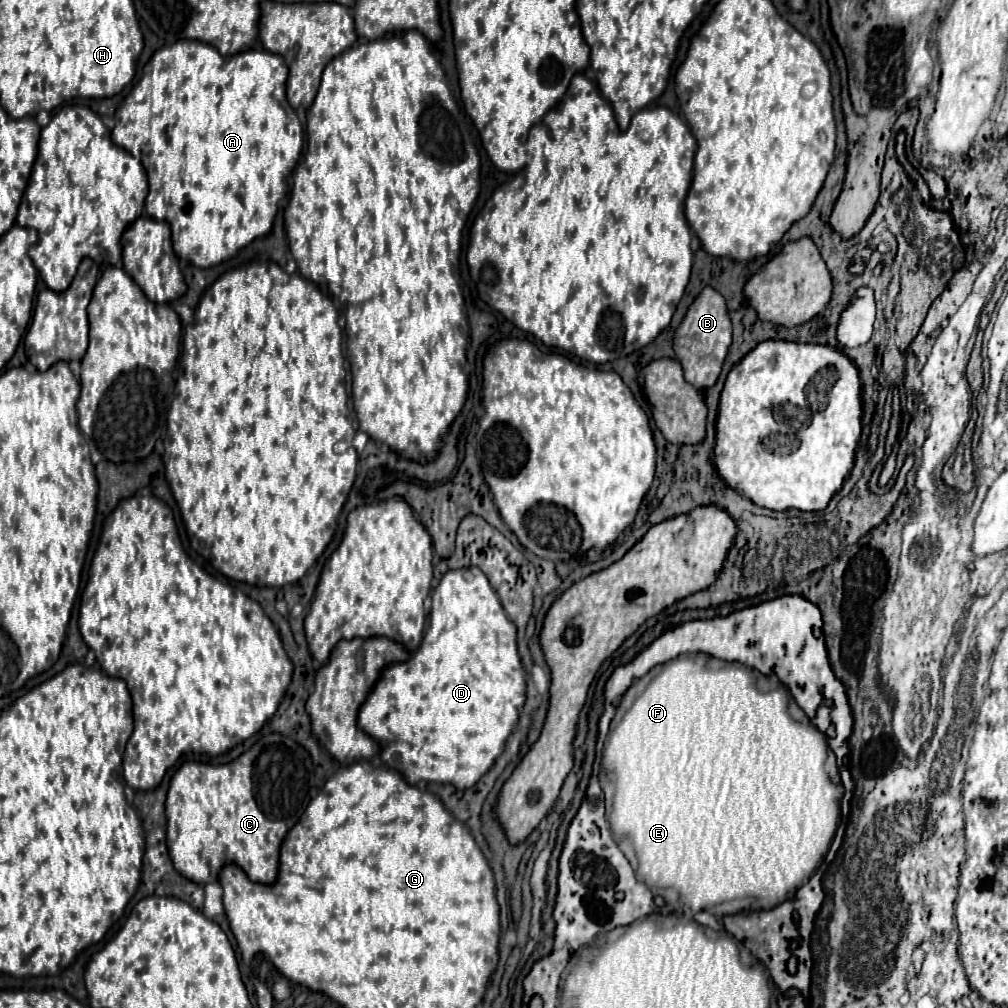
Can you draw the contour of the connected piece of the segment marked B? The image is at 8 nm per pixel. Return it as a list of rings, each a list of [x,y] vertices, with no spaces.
[[[705,287],[699,293],[699,297],[693,301],[693,305],[689,307],[673,339],[673,349],[675,349],[677,361],[681,363],[685,371],[687,383],[691,383],[701,393],[711,389],[719,379],[729,345],[731,345],[731,321],[725,307],[725,299],[715,289]]]

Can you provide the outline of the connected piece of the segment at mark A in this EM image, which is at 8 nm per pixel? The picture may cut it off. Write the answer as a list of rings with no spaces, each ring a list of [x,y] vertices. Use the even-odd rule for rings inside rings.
[[[177,41],[171,47],[159,49],[147,67],[143,69],[143,77],[133,87],[133,91],[125,97],[123,105],[117,109],[117,125],[113,129],[113,141],[123,147],[125,151],[137,151],[139,161],[143,163],[147,177],[149,177],[149,197],[145,200],[145,213],[149,217],[162,215],[165,221],[169,221],[171,233],[173,233],[173,249],[177,257],[197,265],[197,267],[211,267],[219,265],[231,257],[235,257],[243,247],[247,247],[253,239],[263,237],[271,231],[279,203],[289,193],[291,173],[295,171],[295,165],[299,163],[301,151],[303,151],[303,127],[295,111],[287,105],[285,99],[285,83],[287,83],[287,65],[281,55],[273,55],[263,49],[249,49],[245,53],[223,57],[215,47],[209,47],[201,41]]]

